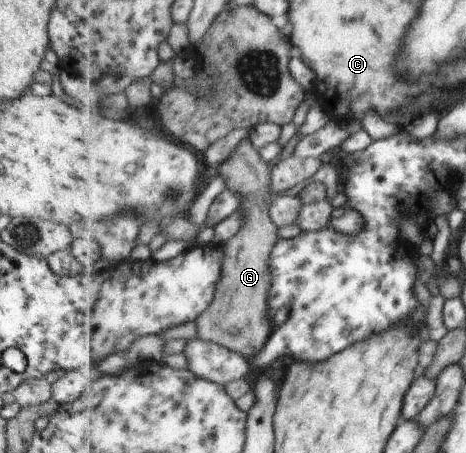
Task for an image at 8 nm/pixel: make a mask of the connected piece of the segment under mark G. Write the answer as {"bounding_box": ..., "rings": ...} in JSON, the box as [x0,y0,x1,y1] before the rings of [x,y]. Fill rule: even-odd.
{"bounding_box":[195,138,279,361],"rings":[[[250,138],[244,139],[236,147],[236,151],[220,167],[217,167],[219,175],[227,184],[227,189],[232,189],[242,195],[241,211],[244,225],[233,238],[223,243],[227,253],[224,255],[223,261],[223,278],[220,279],[219,286],[216,287],[215,299],[212,301],[211,307],[208,307],[208,310],[195,321],[199,339],[214,342],[230,351],[240,353],[248,361],[252,361],[254,356],[264,350],[271,339],[270,333],[272,333],[272,325],[268,319],[268,311],[270,311],[268,297],[270,297],[270,289],[272,289],[270,287],[272,285],[270,255],[279,239],[278,227],[274,225],[274,221],[268,215],[268,209],[271,206],[270,191],[273,167],[268,161],[262,159],[260,152],[256,151],[254,145],[250,143]]]}

